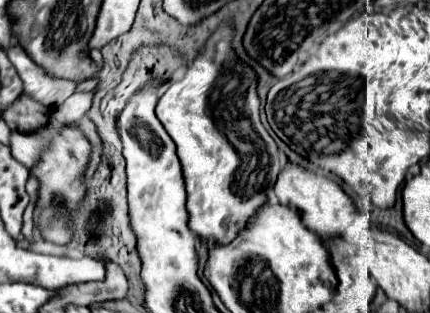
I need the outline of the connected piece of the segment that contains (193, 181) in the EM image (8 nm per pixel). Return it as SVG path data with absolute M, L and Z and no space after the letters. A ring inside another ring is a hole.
M223 23L207 41L185 77L159 99L155 113L177 147L187 191L187 225L207 245L231 243L257 209L269 201L267 189L281 171L279 151L259 119L257 75L241 63L231 45L231 27Z

